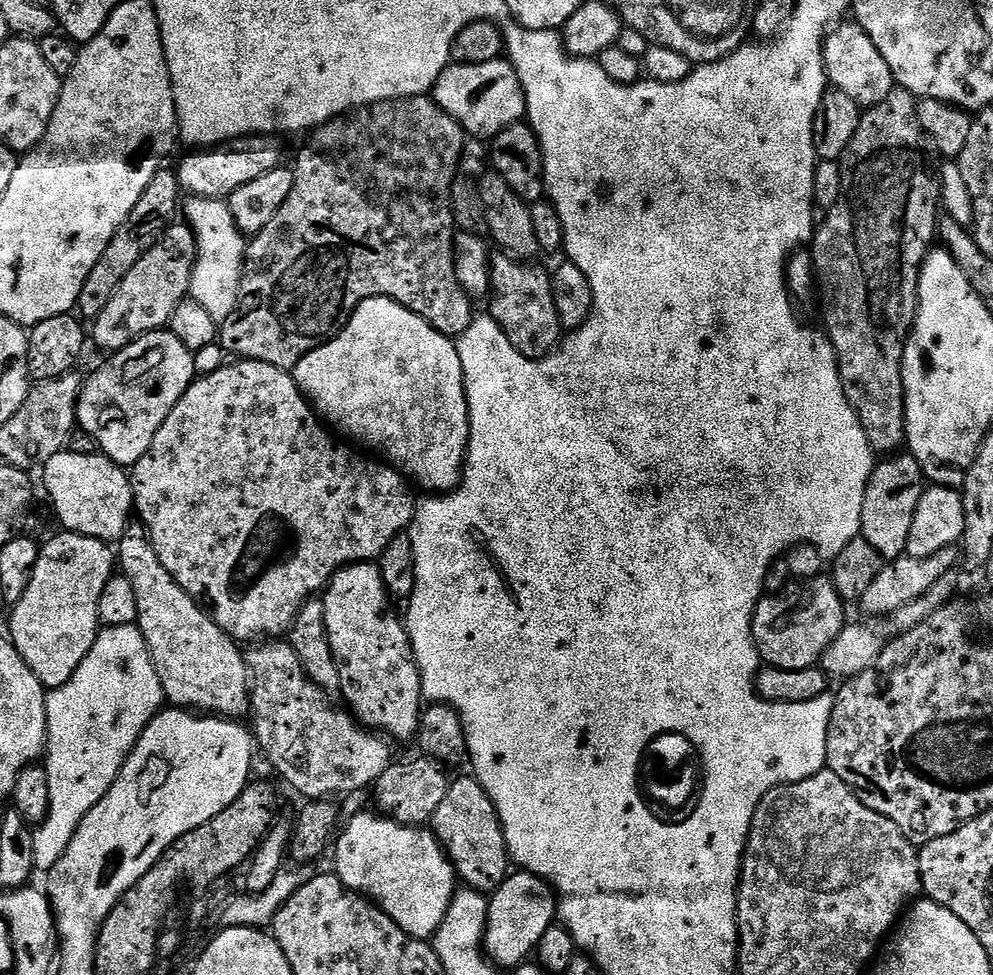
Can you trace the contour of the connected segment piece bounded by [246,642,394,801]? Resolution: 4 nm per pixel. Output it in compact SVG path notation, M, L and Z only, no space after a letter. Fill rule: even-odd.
M264 642L253 648L256 649L254 649L252 653L249 651L246 656L250 669L250 716L251 719L256 719L256 728L254 724L255 739L258 741L259 747L260 744L264 747L264 752L268 755L269 762L276 767L277 774L280 775L294 791L301 792L304 798L307 798L309 801L322 800L325 798L340 798L350 791L362 790L363 788L371 789L373 785L375 785L377 778L394 763L392 748L388 745L391 743L389 743L381 733L361 724L347 707L341 706L333 697L329 696L328 693L308 675L308 672L304 669L302 662L298 658L298 654L293 650L291 643Z

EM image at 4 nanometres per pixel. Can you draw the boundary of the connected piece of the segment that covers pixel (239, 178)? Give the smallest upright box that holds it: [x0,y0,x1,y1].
[178,134,285,200]

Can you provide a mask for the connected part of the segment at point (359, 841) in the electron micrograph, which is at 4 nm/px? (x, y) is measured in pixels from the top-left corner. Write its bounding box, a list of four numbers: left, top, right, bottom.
[334,810,458,941]

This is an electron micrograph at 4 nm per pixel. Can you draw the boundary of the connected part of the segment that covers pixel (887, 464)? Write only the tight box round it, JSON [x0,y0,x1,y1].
[860,454,926,561]

